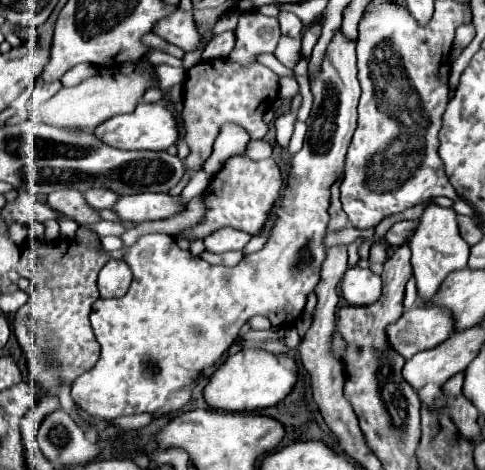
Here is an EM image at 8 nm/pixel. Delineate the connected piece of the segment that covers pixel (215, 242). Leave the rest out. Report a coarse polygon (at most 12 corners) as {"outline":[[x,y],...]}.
{"outline":[[221,228],[203,242],[211,252],[243,250],[249,234]]}

